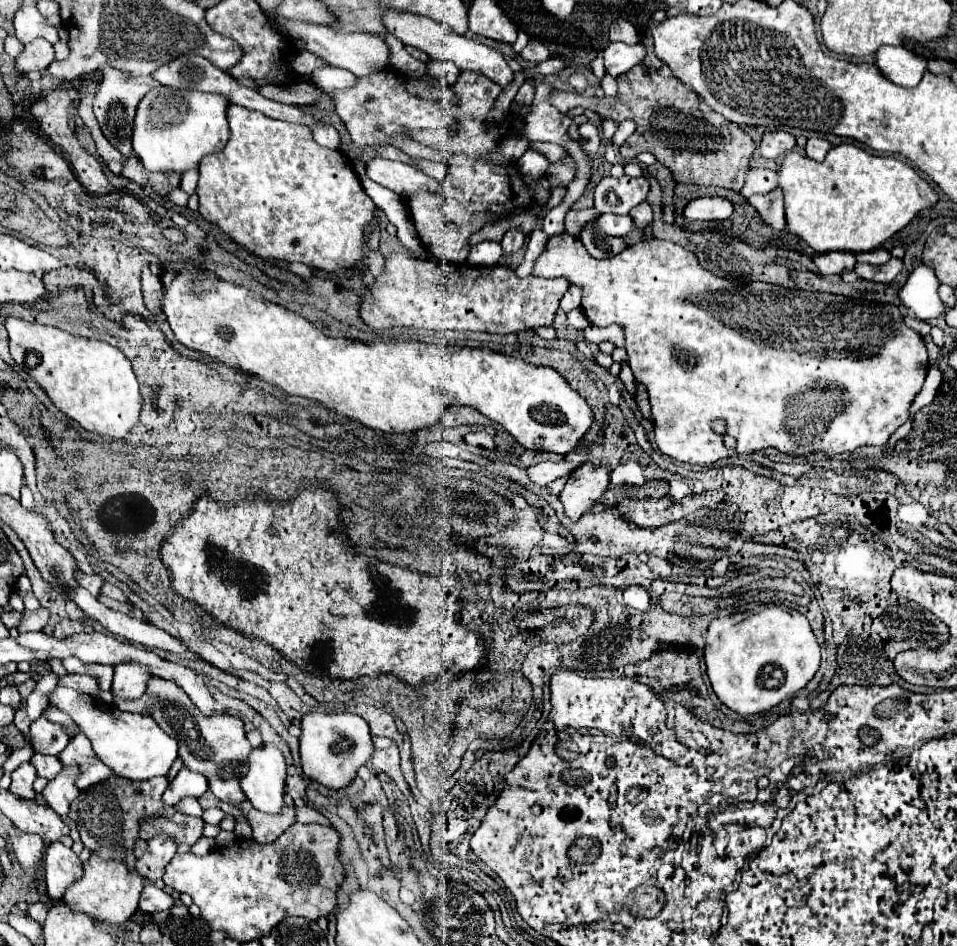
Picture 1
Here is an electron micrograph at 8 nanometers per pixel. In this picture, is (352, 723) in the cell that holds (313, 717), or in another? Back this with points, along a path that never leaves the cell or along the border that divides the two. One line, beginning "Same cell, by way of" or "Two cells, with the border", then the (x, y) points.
Same cell, by way of (333, 722)

